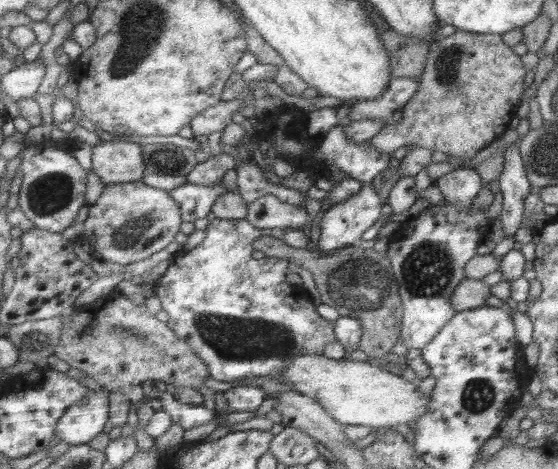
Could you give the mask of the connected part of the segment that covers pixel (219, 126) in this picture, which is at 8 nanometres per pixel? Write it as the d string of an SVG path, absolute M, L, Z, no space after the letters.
M240 97L230 101L222 99L218 105L200 113L190 125L194 132L194 138L202 135L209 136L214 132L222 132L232 122L233 115L244 105L245 103Z

